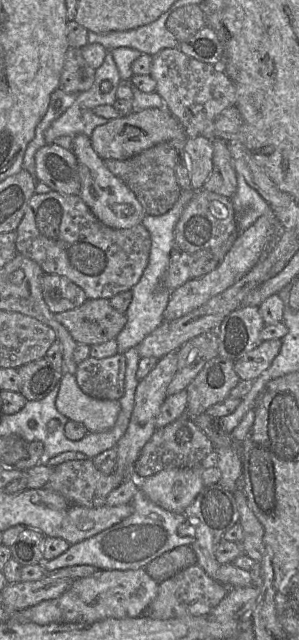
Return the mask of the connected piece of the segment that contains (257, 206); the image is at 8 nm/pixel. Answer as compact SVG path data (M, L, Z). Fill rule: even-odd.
M237 175L237 189L232 196L239 233L251 226L260 216L271 213L270 205L251 187L245 178Z

